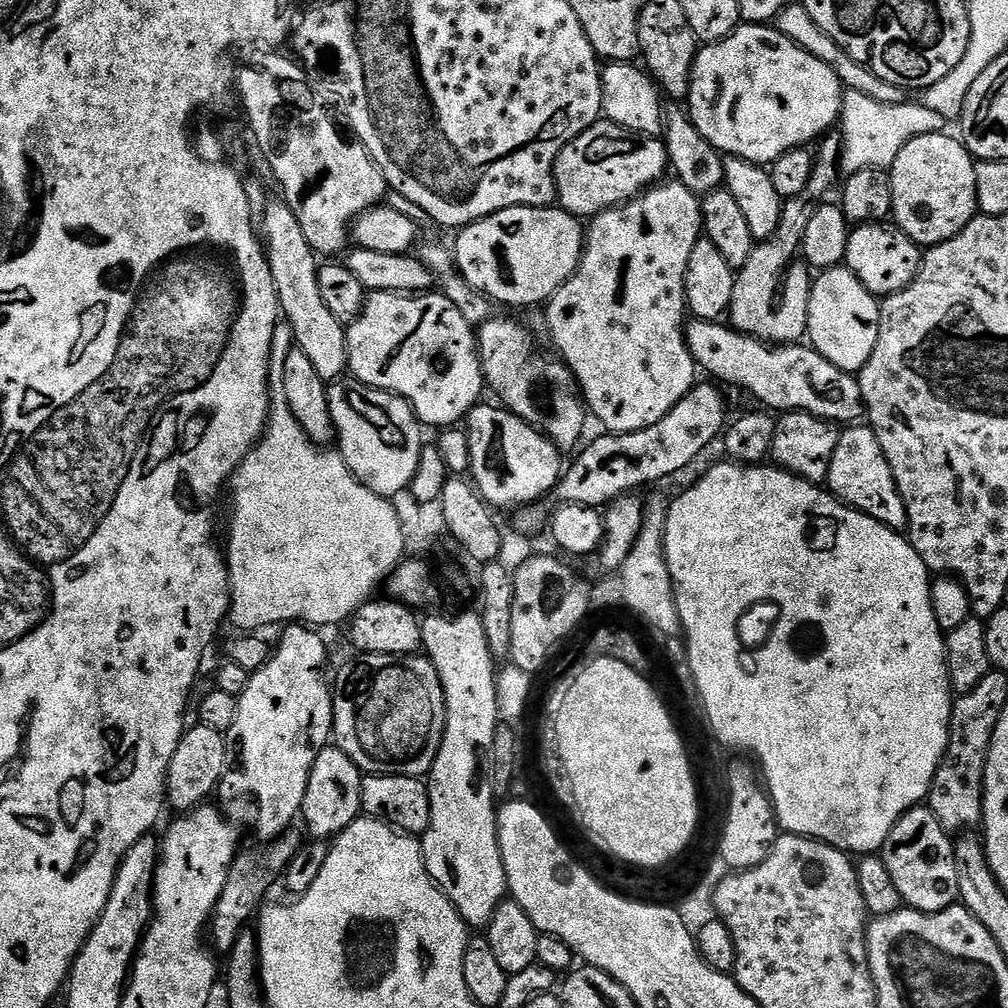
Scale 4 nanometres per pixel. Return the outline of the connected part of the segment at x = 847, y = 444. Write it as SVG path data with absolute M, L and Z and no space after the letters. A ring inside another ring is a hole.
M848 426L841 431L834 458L830 462L827 491L841 504L856 508L862 514L882 522L886 527L893 528L895 532L903 533L908 527L908 515L902 502L902 494L894 482L890 462L886 462L886 454L871 428L858 427L860 426Z

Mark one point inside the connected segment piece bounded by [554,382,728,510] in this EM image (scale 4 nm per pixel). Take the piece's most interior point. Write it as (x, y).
(612, 466)

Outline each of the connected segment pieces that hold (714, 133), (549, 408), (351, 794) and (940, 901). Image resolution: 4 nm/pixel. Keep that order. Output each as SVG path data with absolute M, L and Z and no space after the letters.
M741 23L732 35L715 44L704 44L696 53L692 81L686 97L686 111L694 126L725 157L749 160L752 164L770 166L782 154L819 141L840 120L845 87L838 74L806 54L775 27Z
M499 314L479 325L476 347L480 349L484 383L496 391L495 399L503 407L543 432L561 450L575 449L581 443L586 405L576 375L563 360L555 355L543 356L531 334L518 321L507 320Z
M338 747L323 748L318 758L314 758L302 809L302 821L304 820L305 824L303 827L313 841L331 841L358 819L362 812L360 803L363 781L362 769Z
M926 806L911 808L890 830L882 849L882 858L886 862L886 870L890 870L890 878L894 878L894 886L898 886L901 901L909 908L920 912L941 912L953 907L959 901L958 873L955 869L955 850L953 837L944 831L944 827L934 818L934 814Z

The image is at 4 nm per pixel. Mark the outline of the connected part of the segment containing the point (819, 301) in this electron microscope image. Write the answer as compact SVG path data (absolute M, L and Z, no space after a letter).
M837 266L821 271L815 277L812 291L807 293L807 339L811 347L824 359L844 372L859 374L874 354L880 325L880 300L870 295L866 286L847 268Z

